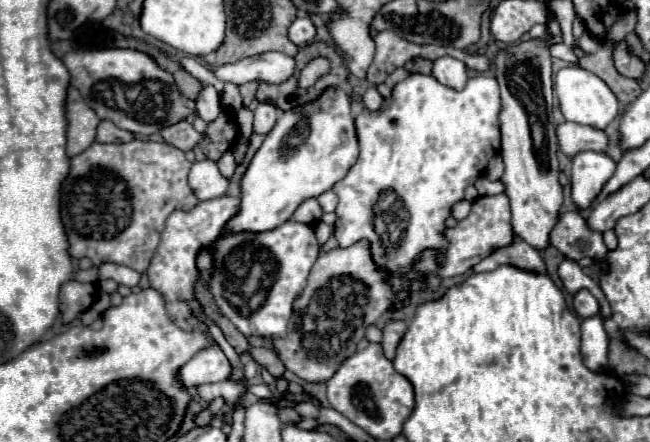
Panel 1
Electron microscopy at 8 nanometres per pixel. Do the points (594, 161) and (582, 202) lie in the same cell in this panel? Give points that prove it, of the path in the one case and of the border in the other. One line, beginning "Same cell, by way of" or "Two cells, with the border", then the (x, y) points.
Same cell, by way of (603, 165)

